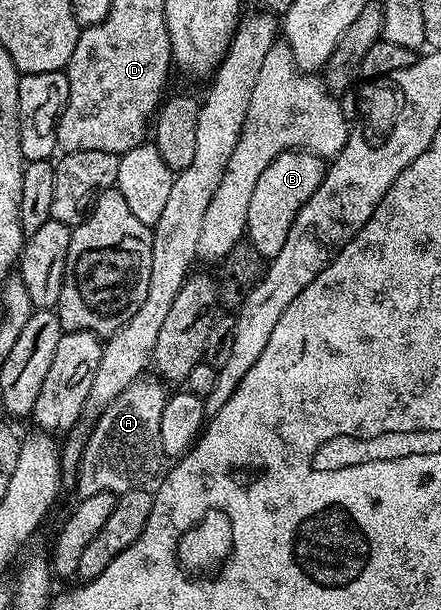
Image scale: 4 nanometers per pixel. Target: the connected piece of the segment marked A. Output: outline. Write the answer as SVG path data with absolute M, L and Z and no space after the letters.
M144 376L132 382L122 396L114 399L105 410L99 411L100 423L93 428L88 443L83 443L80 462L74 471L80 498L98 496L98 492L119 496L127 490L147 487L148 481L156 473L161 473L160 465L166 462L166 455L162 448L160 424L169 391L163 381L149 378Z

